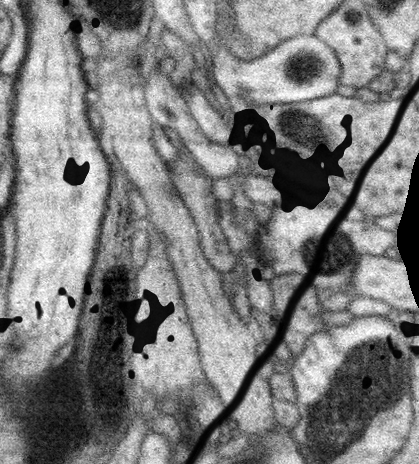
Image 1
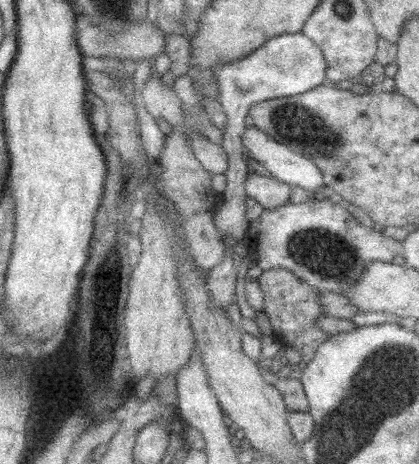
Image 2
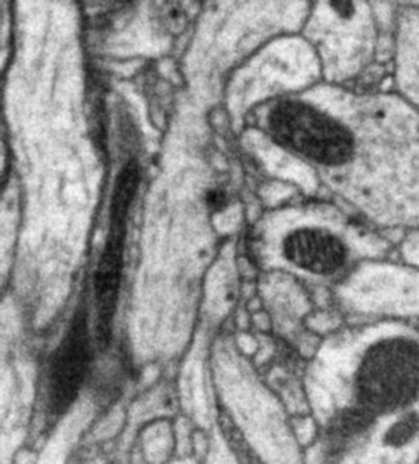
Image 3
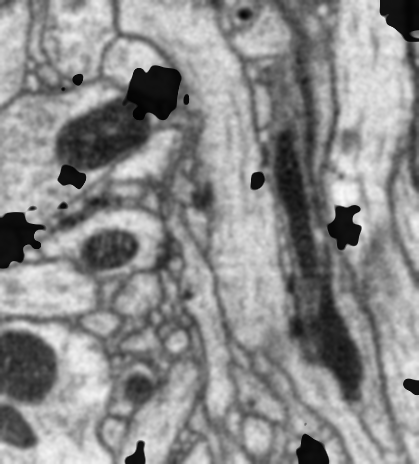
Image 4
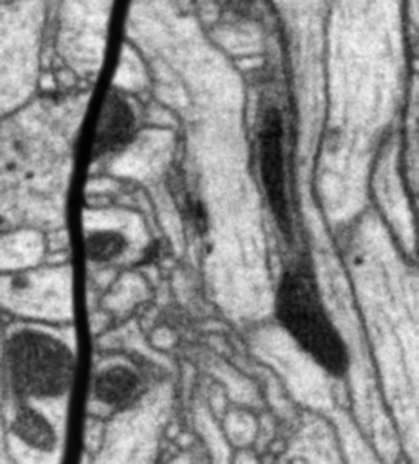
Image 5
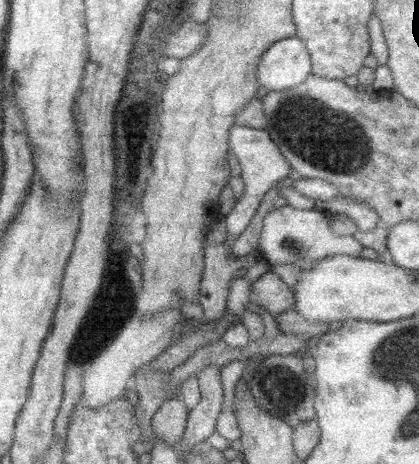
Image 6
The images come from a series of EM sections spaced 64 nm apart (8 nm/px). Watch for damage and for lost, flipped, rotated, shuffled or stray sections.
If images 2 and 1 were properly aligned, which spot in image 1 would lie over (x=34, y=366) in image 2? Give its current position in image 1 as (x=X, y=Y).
(x=41, y=371)

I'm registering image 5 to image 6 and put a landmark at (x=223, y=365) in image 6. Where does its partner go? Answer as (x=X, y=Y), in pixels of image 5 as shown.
(x=181, y=363)

